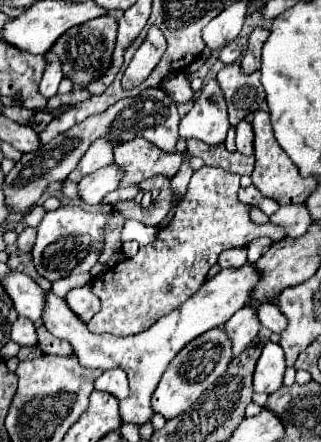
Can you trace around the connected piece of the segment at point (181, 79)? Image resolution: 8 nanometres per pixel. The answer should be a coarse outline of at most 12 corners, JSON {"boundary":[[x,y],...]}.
{"boundary":[[167,74],[161,88],[175,102],[193,98],[185,74]]}

